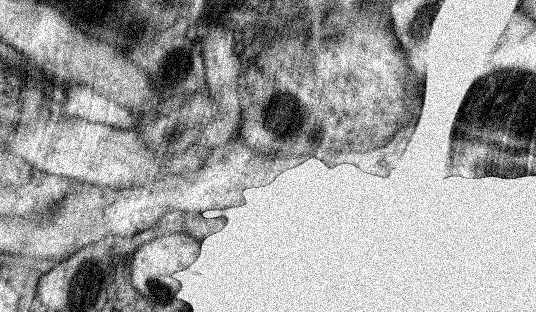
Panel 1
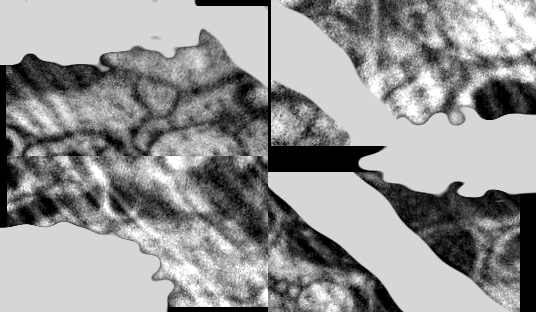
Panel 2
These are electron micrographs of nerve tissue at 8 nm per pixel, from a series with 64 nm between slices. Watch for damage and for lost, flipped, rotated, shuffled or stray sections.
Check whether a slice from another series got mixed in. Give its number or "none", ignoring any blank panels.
none

